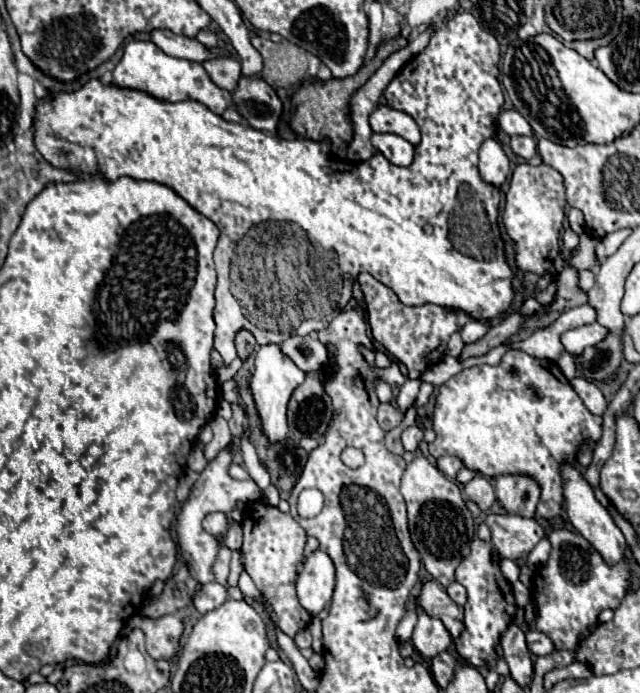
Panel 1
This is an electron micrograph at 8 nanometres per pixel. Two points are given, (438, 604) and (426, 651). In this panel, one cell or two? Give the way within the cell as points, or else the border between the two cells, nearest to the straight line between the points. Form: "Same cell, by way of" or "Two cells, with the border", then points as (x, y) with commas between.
Two cells, with the border (419, 607), (423, 608), (423, 611), (426, 611), (429, 615), (431, 615), (431, 617), (436, 617), (437, 619), (440, 619), (454, 640)

